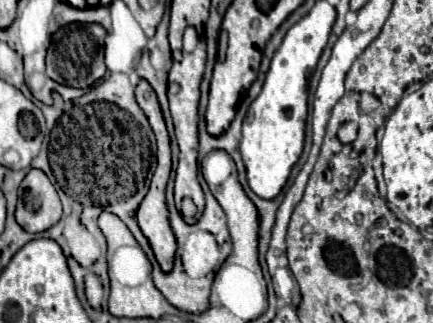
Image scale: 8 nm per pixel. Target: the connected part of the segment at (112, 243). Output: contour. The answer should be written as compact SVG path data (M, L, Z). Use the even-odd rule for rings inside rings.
M102 212L98 218L98 226L108 240L108 252L116 252L120 246L136 246L134 236L126 228L126 224L112 212Z

